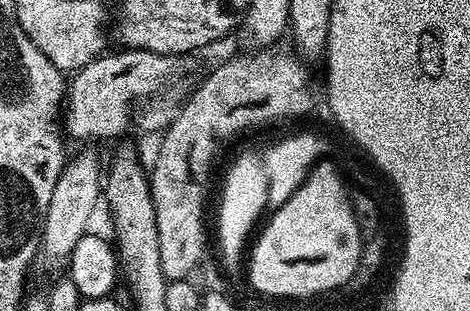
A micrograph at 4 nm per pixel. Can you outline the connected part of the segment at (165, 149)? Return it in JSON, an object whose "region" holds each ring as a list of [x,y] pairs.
{"region":[[[281,47],[268,48],[261,55],[253,53],[250,57],[233,57],[218,69],[211,70],[205,82],[188,94],[177,118],[160,134],[161,146],[157,149],[153,171],[151,167],[151,184],[157,212],[162,271],[169,281],[188,278],[189,272],[200,263],[205,253],[205,196],[209,193],[209,172],[213,169],[213,160],[221,145],[227,144],[236,133],[252,125],[265,125],[280,117],[301,117],[313,109],[313,81],[309,78],[308,67],[300,61],[302,58],[296,52],[288,53],[285,49],[277,48]]]}

